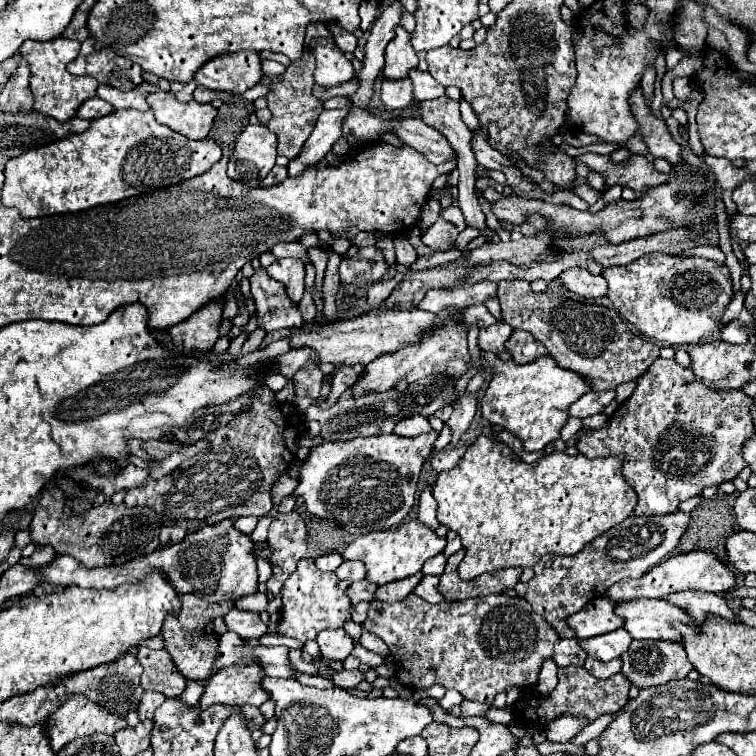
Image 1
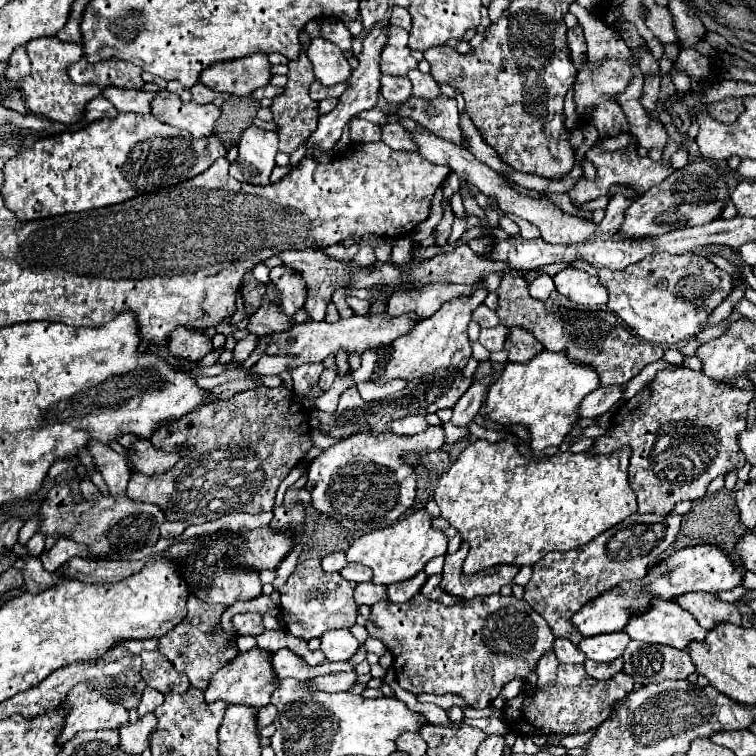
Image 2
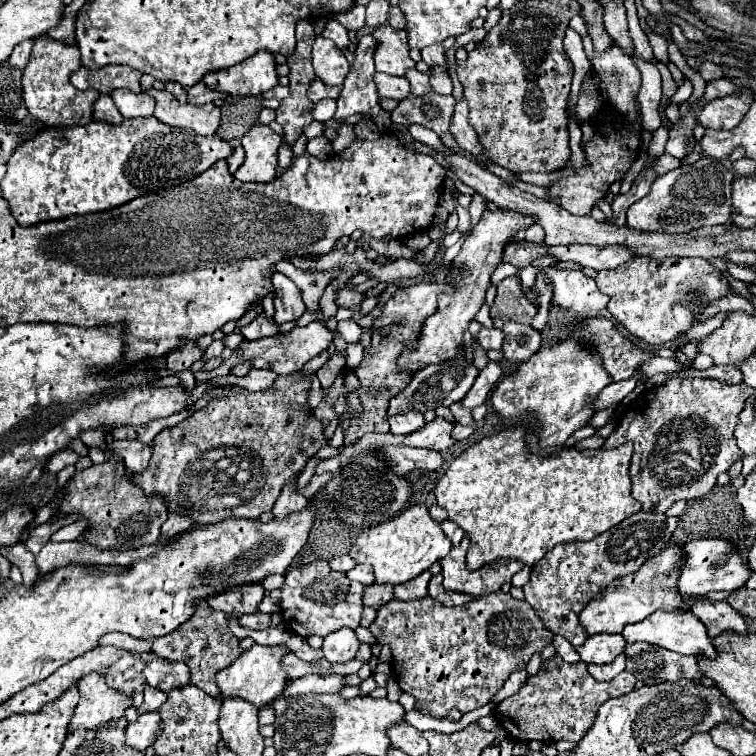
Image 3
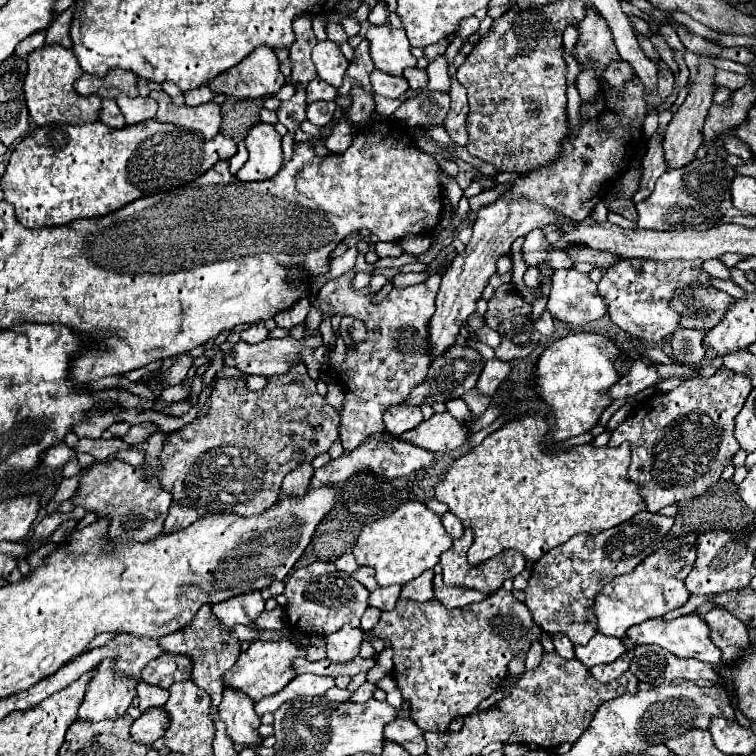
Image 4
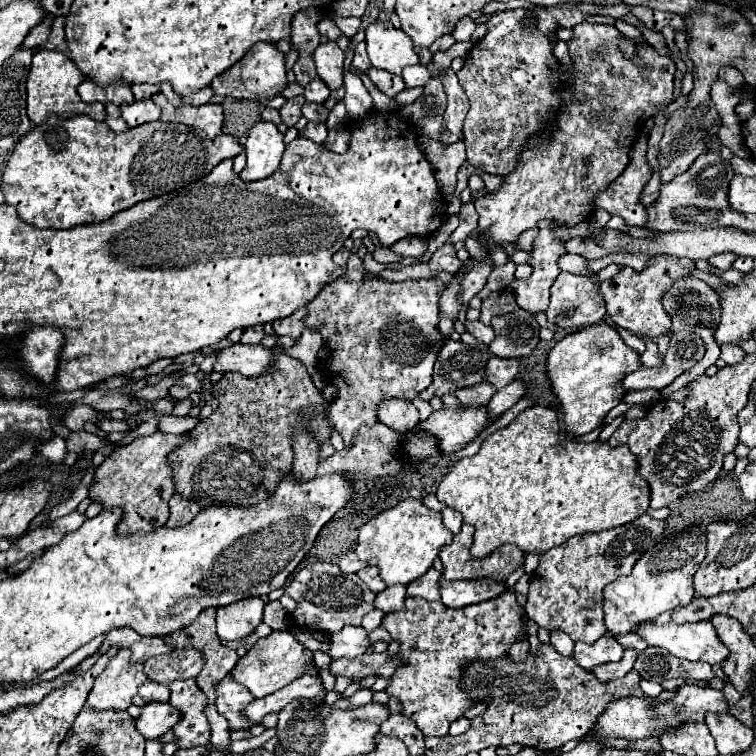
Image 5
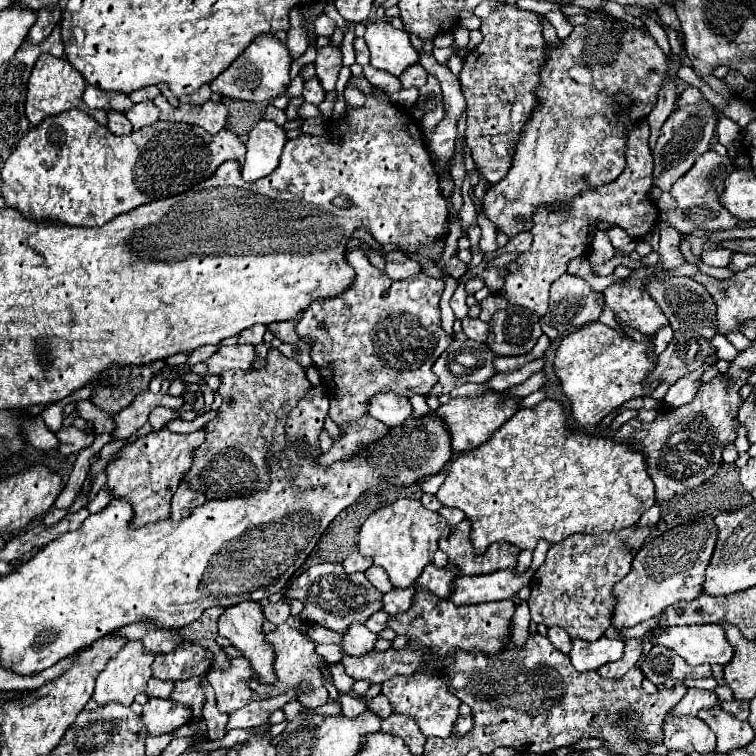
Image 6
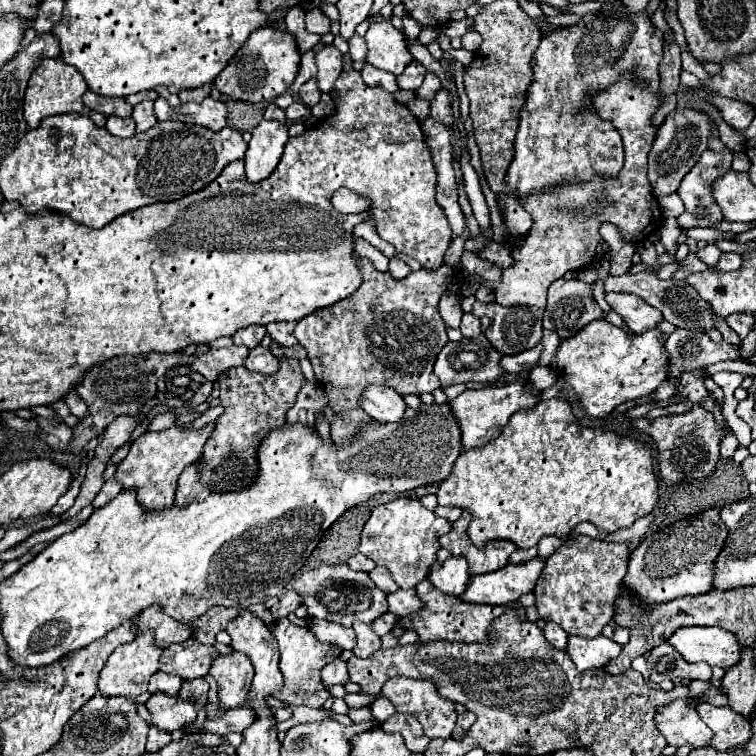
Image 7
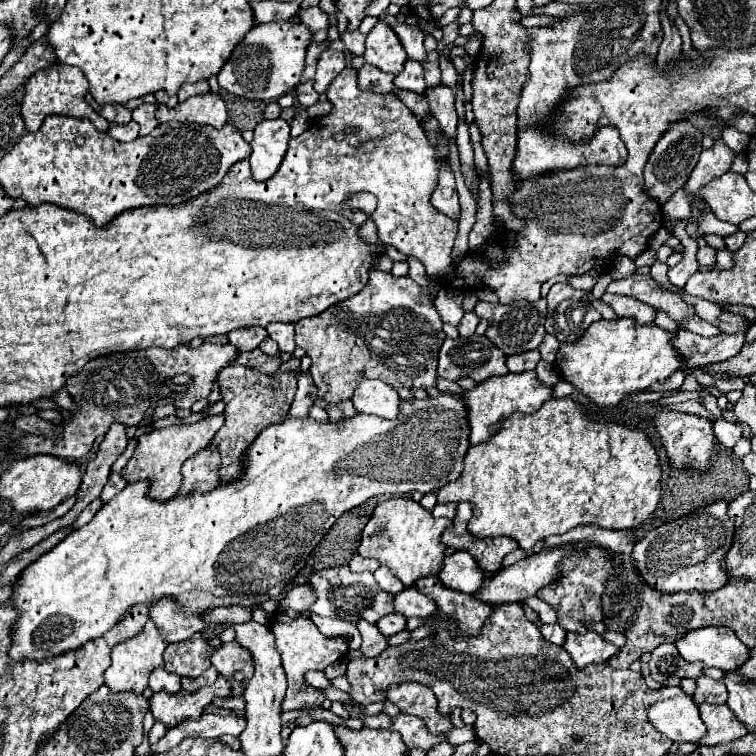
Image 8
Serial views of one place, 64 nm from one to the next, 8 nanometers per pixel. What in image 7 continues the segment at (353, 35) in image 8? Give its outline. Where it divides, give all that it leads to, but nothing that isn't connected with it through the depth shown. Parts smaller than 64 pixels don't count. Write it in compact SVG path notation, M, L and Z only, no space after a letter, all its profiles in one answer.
M352 36L350 40L348 40L348 46L350 46L350 56L352 56L352 60L356 60L356 62L366 62L366 42L364 42L364 38L362 36Z

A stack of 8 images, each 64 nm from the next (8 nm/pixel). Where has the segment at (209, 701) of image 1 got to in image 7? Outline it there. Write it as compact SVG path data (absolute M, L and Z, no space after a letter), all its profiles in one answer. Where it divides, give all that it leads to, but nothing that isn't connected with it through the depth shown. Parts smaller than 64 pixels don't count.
M288 618L278 620L274 626L274 632L276 632L278 648L280 648L280 672L284 676L284 686L282 686L282 692L278 694L278 700L288 702L292 708L300 704L312 706L312 708L324 706L324 702L330 698L330 692L320 682L320 670L326 664L330 664L340 654L342 648L316 640L310 628L292 626Z

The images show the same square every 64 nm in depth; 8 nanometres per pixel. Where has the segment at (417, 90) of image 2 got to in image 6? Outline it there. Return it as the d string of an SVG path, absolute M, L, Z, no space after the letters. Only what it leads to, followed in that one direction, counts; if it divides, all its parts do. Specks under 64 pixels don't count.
M412 64L412 66L408 66L404 72L402 72L402 76L400 76L400 82L402 82L402 86L404 88L422 88L424 84L426 84L426 80L428 80L428 72L420 66L420 64Z

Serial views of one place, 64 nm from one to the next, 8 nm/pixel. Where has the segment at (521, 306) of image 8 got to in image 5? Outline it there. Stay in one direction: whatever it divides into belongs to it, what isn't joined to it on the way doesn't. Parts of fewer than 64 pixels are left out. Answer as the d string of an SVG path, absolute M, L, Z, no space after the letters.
M516 310L508 316L496 316L492 320L492 328L496 332L496 340L490 344L490 350L498 358L528 356L540 342L538 322L526 310Z

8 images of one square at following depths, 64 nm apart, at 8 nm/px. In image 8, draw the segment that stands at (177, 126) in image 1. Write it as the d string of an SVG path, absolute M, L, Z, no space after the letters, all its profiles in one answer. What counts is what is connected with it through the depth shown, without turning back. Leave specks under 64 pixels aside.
M208 92L204 96L188 98L186 102L180 102L176 108L166 108L164 104L158 104L156 110L158 122L196 122L196 124L210 124L214 128L222 128L228 118L226 104L220 96Z

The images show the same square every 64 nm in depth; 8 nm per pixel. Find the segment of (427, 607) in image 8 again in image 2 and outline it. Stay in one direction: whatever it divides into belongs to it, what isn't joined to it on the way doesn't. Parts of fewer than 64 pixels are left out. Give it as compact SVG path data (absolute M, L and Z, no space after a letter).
M362 582L354 590L354 602L372 606L380 600L386 600L386 586L378 586L374 582Z

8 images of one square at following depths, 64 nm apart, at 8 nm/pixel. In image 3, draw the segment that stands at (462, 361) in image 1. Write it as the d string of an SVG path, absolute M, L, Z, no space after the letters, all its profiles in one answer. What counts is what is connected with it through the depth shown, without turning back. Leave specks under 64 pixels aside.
M484 210L480 222L474 226L474 230L466 238L460 254L454 258L454 266L466 268L462 278L456 278L458 276L456 272L452 272L452 276L450 276L450 284L456 286L456 292L438 296L438 310L430 318L426 318L414 348L402 350L402 354L398 356L398 370L416 374L418 370L422 370L430 364L442 364L456 356L466 356L466 346L462 344L462 336L464 336L470 320L478 312L478 308L484 304L486 290L490 288L490 274L502 262L502 250L504 250L506 242L510 242L518 230L524 230L530 224L534 224L532 218L518 214L518 212Z

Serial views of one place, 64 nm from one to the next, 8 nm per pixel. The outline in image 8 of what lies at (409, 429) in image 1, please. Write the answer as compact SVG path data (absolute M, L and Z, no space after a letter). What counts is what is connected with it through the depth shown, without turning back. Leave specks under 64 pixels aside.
M362 380L352 396L352 404L358 412L386 420L398 418L400 402L398 392L380 380Z

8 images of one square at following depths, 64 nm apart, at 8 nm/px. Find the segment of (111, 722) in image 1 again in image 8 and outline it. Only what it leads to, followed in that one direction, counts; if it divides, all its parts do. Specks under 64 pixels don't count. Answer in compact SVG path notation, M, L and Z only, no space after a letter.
M148 622L138 636L130 638L126 642L120 642L118 646L112 648L112 664L104 672L104 686L108 686L112 692L134 692L134 694L142 694L148 688L150 672L154 668L162 666L164 648L166 648L166 642L160 638L158 628L152 622Z

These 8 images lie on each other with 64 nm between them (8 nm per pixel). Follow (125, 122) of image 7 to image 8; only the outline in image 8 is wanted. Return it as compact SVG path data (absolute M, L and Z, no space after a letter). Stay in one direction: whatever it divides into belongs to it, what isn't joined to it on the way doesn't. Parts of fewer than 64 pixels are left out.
M130 120L128 124L110 124L108 128L108 134L114 138L114 140L120 140L120 142L130 142L138 136L138 124L134 120Z

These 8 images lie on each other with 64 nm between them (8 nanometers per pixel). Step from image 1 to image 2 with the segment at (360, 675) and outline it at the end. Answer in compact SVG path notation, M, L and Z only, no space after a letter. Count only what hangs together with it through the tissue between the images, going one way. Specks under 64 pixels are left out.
M342 672L342 674L328 674L328 676L318 676L312 682L308 682L310 688L324 690L324 692L342 692L350 690L350 686L356 682L358 674L352 672Z

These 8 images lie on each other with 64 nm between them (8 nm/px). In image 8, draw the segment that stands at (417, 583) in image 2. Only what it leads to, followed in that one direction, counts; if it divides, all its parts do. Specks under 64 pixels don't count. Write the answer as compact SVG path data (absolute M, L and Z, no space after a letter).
M454 552L452 556L446 556L438 572L438 580L442 580L442 586L466 594L472 594L476 592L476 588L480 588L482 576L484 572L468 552Z

